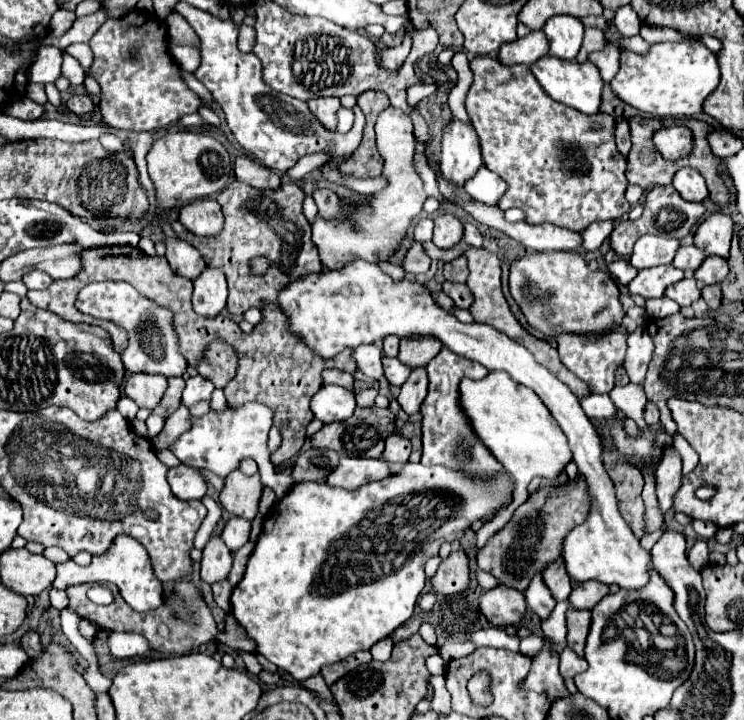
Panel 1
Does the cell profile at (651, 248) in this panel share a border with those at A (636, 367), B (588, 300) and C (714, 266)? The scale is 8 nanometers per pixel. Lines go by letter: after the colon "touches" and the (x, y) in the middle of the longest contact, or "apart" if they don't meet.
A: apart
B: apart
C: apart

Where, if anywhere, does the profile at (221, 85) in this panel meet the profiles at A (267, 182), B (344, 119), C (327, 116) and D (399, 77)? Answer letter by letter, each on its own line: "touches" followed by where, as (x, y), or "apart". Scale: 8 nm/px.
A: touches (262, 164)
B: touches (350, 127)
C: touches (317, 118)
D: touches (272, 87)

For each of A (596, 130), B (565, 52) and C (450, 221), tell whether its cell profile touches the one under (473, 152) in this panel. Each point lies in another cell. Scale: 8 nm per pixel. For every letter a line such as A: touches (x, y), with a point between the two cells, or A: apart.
A: touches (479, 143)
B: apart
C: apart

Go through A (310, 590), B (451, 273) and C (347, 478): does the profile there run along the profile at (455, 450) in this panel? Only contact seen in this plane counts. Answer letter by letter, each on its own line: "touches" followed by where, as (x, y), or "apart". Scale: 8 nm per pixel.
A: touches (460, 469)
B: apart
C: apart

